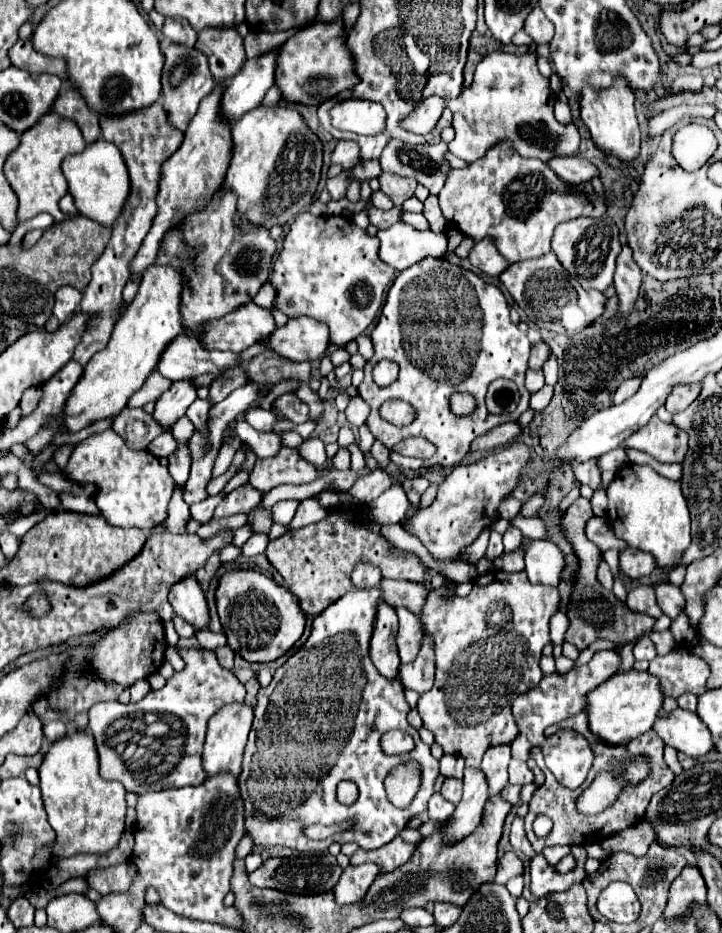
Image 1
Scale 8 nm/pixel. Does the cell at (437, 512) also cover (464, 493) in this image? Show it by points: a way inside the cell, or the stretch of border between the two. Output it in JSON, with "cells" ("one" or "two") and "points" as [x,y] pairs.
{"cells":"one","points":[[448,496]]}

